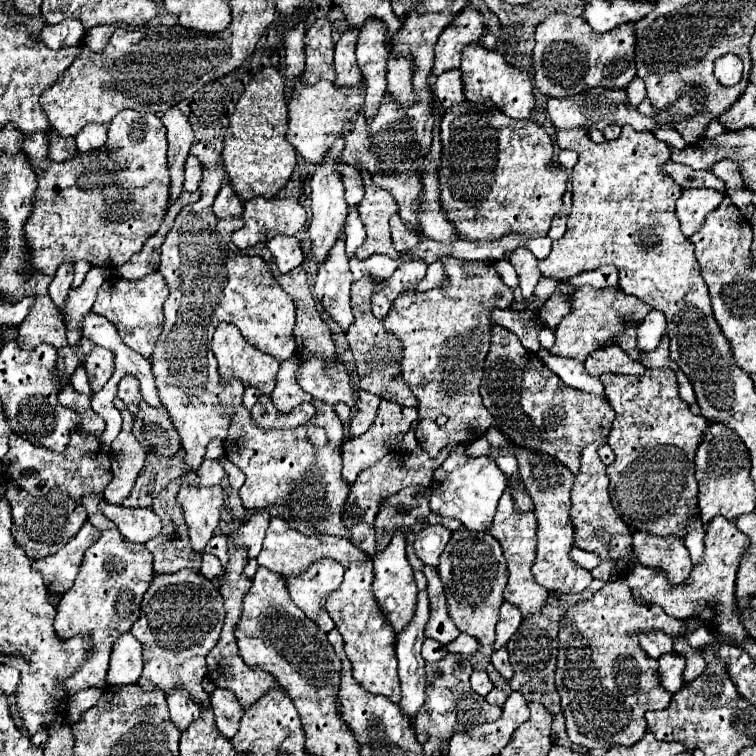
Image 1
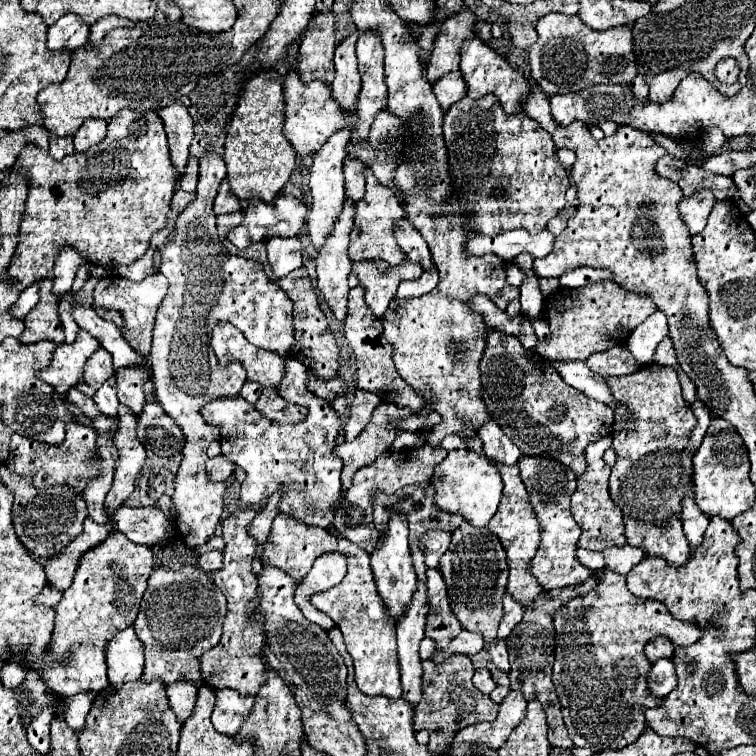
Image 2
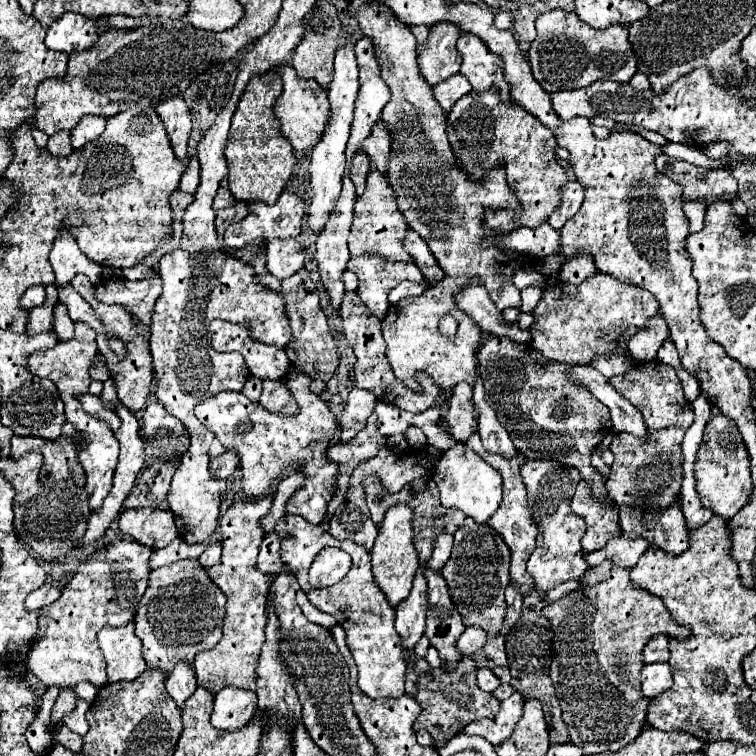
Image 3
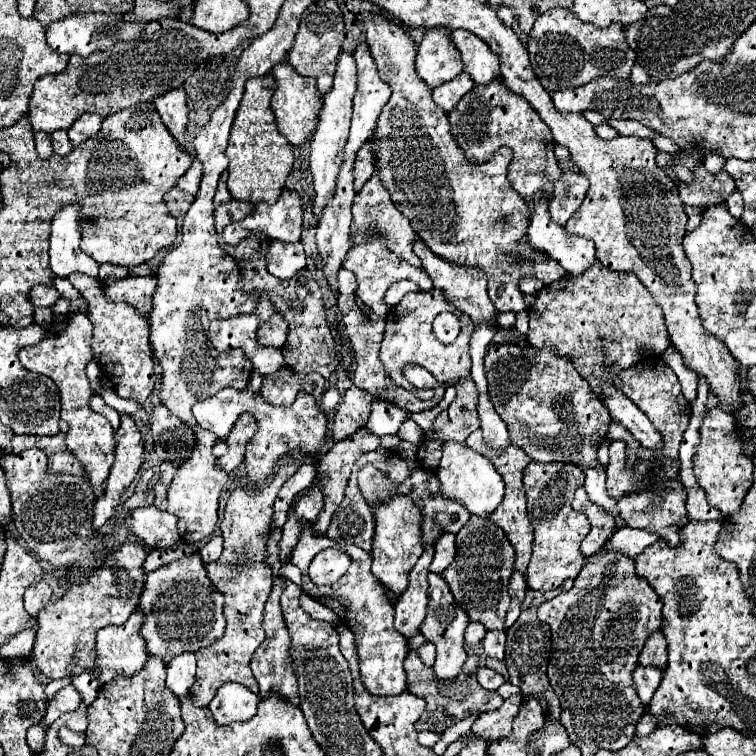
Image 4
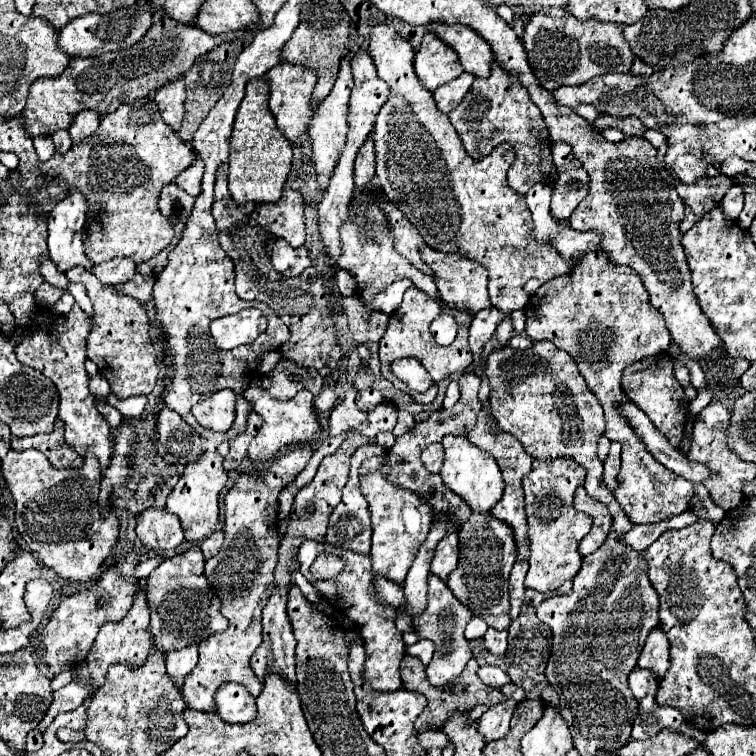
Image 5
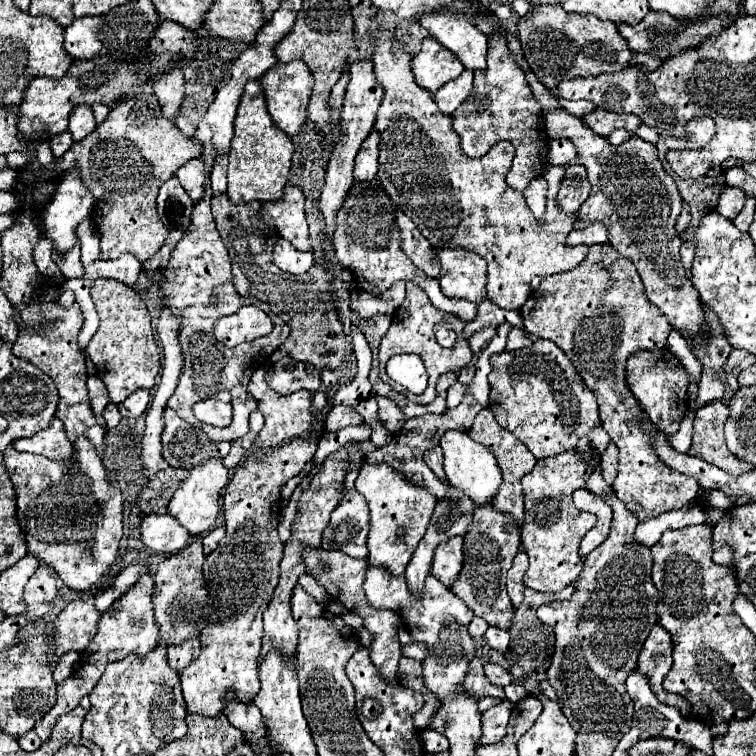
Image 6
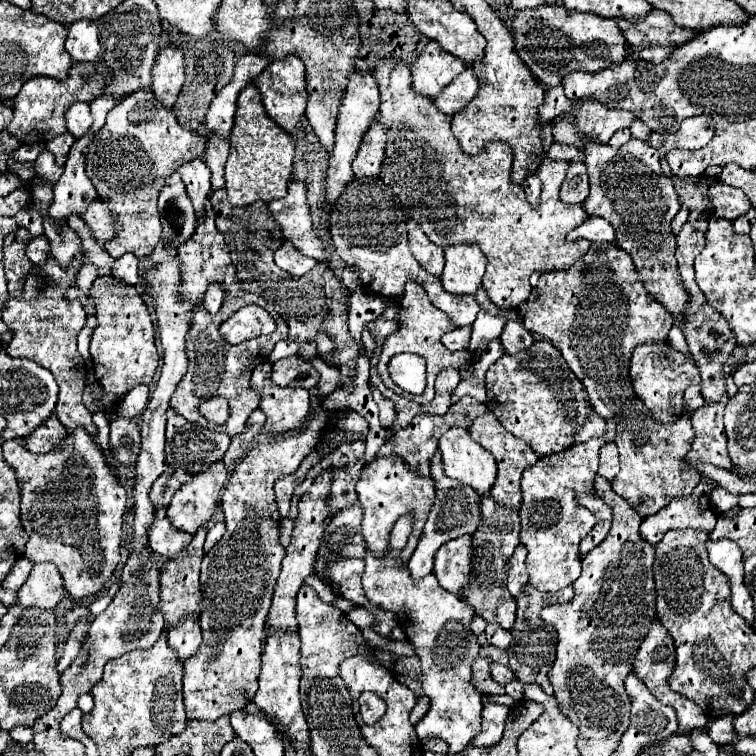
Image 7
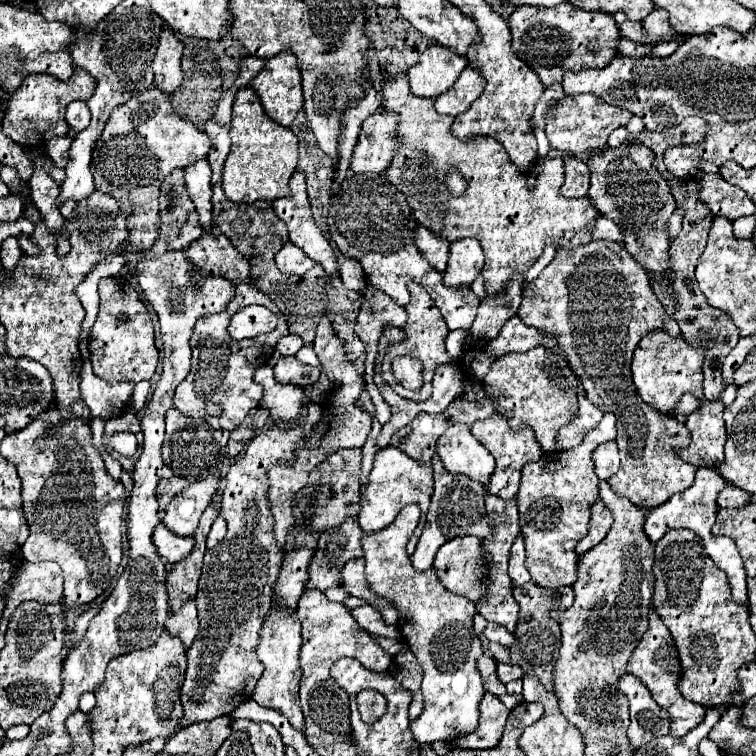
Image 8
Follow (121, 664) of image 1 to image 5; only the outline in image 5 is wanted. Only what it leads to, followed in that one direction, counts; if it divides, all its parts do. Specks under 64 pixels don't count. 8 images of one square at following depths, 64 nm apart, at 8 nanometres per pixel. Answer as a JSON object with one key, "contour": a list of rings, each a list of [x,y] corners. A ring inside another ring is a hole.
{"contour":[[[140,590],[134,598],[134,606],[130,608],[128,616],[120,622],[108,622],[100,628],[96,640],[94,640],[94,646],[88,654],[88,668],[92,672],[92,680],[94,680],[94,686],[100,688],[106,680],[106,674],[108,674],[108,668],[112,664],[124,664],[124,666],[130,666],[130,668],[138,668],[140,664],[144,664],[146,656],[154,650],[152,648],[152,636],[148,634],[148,622],[150,622],[150,608],[146,604],[146,592]]]}

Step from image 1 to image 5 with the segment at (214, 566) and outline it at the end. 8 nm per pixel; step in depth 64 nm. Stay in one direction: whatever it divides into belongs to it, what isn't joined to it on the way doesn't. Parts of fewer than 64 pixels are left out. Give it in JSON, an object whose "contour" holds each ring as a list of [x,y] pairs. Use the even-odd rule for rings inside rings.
{"contour":[[[216,530],[212,536],[208,536],[206,540],[202,540],[200,550],[202,550],[202,554],[204,554],[206,560],[212,558],[212,556],[216,556],[216,552],[220,552],[220,548],[222,548],[222,538],[224,538],[222,532]]]}

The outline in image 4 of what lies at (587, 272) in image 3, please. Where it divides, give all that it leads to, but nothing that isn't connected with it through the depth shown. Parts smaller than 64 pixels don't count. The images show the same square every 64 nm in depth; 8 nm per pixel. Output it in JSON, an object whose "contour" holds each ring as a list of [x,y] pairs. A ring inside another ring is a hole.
{"contour":[[[540,196],[536,200],[536,212],[528,226],[528,242],[532,248],[546,252],[556,262],[560,262],[566,270],[566,276],[582,276],[584,270],[596,262],[594,258],[594,244],[588,238],[582,236],[570,236],[564,232],[562,226],[554,224],[550,220],[550,214],[546,210],[546,200]]]}

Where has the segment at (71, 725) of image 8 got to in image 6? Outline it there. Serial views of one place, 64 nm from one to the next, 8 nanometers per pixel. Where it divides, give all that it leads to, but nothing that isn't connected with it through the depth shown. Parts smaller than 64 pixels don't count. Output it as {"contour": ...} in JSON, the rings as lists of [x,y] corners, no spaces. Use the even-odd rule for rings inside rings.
{"contour":[[[82,706],[74,708],[72,712],[60,716],[52,728],[52,732],[56,732],[56,738],[64,738],[64,740],[72,740],[76,744],[90,744],[90,748],[98,748],[98,746],[92,746],[90,740],[82,738],[80,736],[80,728],[82,728],[82,720],[86,716],[86,710]]]}

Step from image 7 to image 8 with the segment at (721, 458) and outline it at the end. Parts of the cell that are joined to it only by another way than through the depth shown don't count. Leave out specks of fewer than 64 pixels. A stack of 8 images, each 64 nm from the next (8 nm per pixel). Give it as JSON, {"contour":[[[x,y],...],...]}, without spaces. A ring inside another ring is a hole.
{"contour":[[[704,400],[702,406],[688,416],[686,426],[692,432],[692,442],[686,450],[680,452],[680,458],[684,462],[696,468],[718,468],[720,464],[724,464],[726,428],[722,420],[722,410],[724,404],[720,400]]]}

